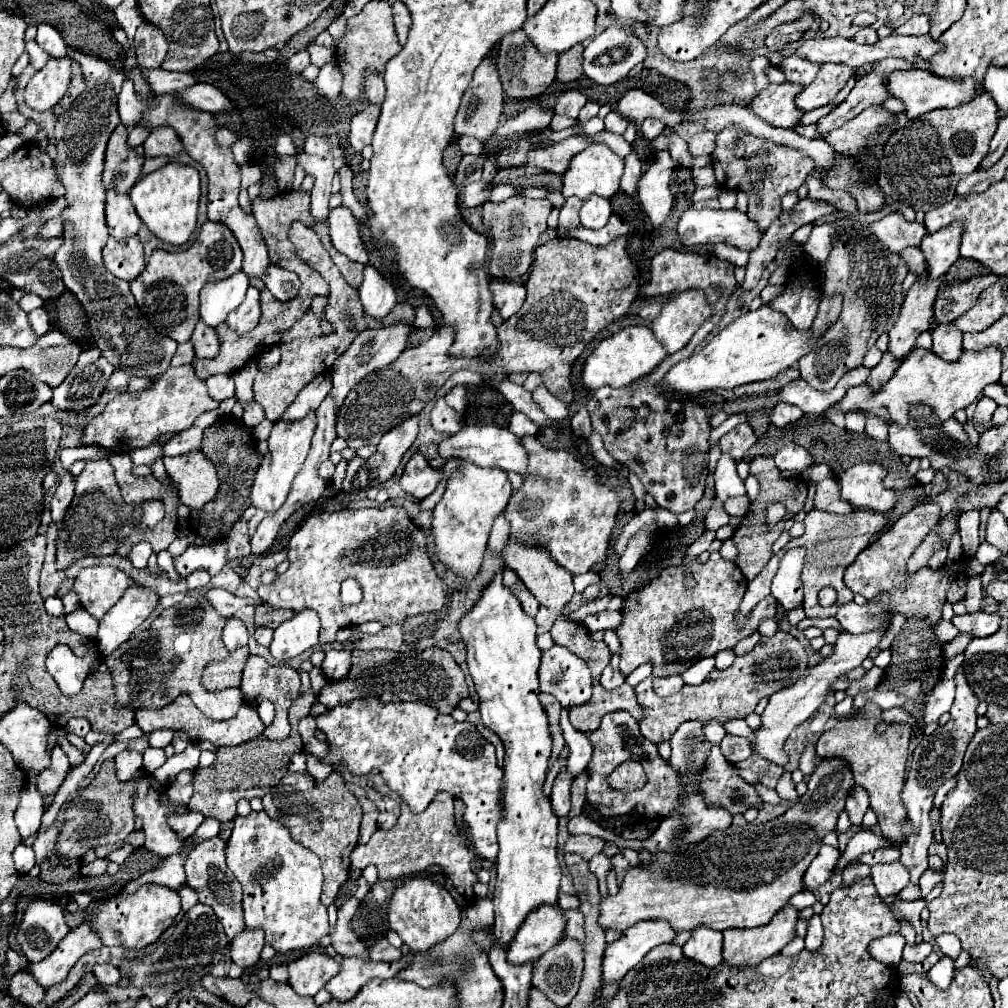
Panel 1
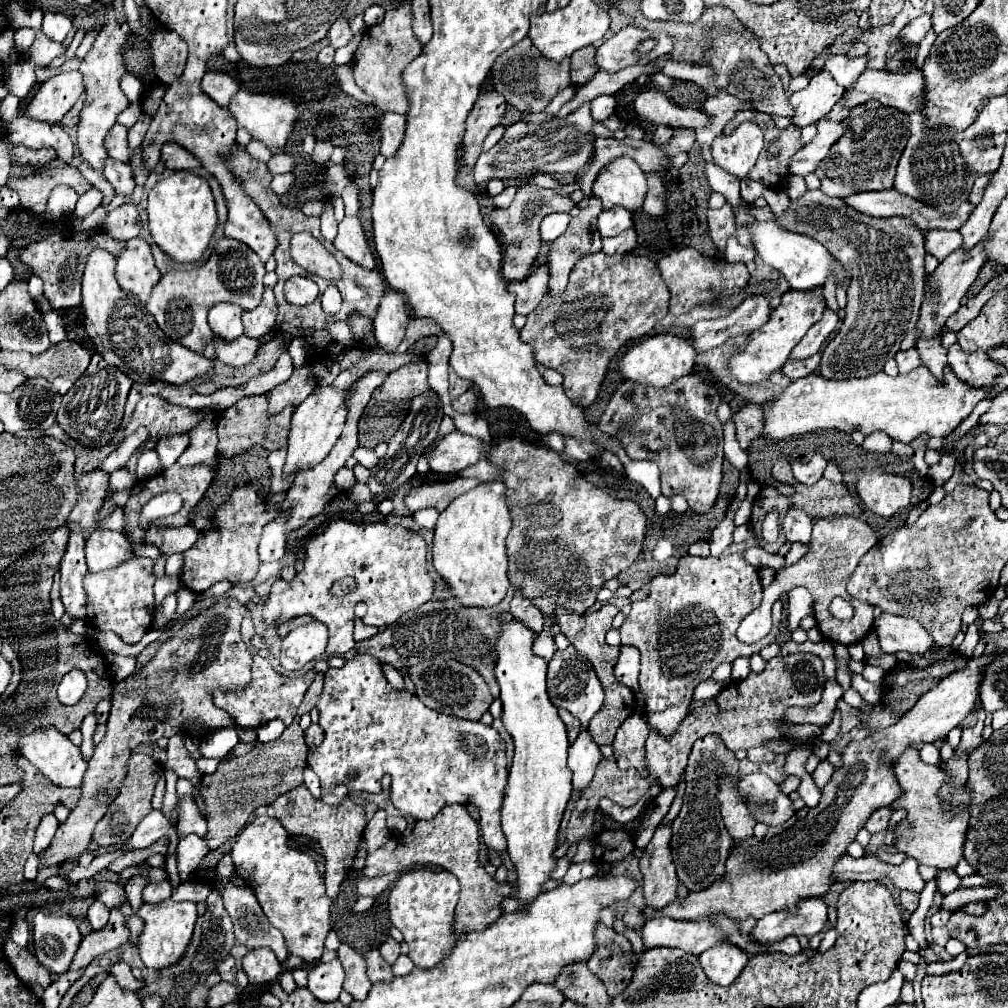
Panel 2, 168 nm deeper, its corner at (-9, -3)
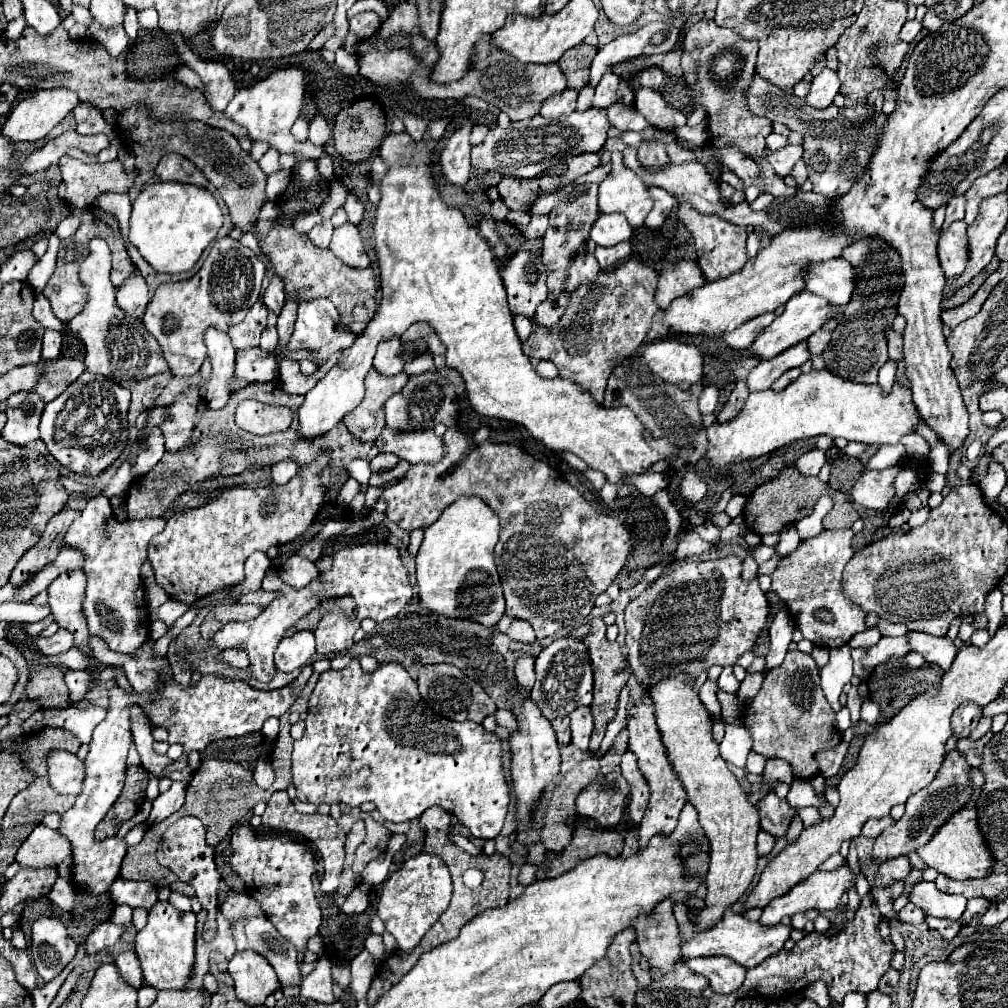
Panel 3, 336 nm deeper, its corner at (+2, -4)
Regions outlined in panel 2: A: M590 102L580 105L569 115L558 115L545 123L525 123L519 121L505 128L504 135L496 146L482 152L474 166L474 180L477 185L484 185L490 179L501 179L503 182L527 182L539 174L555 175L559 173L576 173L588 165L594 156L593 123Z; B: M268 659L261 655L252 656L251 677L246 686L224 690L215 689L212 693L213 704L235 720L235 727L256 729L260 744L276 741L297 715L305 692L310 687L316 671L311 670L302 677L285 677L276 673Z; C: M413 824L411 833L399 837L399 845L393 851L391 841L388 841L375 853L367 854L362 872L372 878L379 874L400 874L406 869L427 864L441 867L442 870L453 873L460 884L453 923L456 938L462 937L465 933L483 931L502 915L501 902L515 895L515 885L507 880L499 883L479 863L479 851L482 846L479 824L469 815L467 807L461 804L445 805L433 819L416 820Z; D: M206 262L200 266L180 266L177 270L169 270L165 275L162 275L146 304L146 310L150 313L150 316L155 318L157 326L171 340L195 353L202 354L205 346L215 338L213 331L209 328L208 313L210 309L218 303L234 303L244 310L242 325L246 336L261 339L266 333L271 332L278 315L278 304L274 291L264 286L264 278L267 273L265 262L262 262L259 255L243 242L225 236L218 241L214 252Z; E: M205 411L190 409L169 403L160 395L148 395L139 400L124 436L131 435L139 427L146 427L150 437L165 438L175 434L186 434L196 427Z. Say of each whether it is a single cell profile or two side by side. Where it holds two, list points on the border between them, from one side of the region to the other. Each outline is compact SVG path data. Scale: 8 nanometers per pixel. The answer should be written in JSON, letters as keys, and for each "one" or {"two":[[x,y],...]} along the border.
{"A":"one","B":{"two":[[286,725],[279,718],[273,718],[255,728]]},"C":"one","D":{"two":[[266,288],[262,292],[257,306],[244,311]]},"E":"one"}

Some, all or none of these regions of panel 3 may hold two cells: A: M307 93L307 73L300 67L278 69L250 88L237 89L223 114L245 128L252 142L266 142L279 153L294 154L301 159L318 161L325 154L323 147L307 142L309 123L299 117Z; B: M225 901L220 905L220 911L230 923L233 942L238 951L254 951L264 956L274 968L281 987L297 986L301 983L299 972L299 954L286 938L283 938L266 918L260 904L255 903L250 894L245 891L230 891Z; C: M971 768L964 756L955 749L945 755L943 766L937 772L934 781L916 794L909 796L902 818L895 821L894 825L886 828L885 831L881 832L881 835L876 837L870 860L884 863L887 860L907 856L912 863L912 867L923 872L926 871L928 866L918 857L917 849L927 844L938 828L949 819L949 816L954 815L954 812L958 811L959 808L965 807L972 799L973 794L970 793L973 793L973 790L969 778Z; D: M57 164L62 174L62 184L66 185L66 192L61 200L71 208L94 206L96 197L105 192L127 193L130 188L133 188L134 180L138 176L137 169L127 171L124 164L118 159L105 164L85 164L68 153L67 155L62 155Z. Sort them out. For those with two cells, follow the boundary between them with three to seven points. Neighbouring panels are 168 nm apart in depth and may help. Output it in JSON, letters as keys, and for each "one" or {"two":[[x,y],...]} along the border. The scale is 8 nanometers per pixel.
{"A":{"two":[[299,117],[292,124],[290,132],[297,140],[306,141]]},"B":{"two":[[263,915],[250,915],[229,921]]},"C":"one","D":"one"}

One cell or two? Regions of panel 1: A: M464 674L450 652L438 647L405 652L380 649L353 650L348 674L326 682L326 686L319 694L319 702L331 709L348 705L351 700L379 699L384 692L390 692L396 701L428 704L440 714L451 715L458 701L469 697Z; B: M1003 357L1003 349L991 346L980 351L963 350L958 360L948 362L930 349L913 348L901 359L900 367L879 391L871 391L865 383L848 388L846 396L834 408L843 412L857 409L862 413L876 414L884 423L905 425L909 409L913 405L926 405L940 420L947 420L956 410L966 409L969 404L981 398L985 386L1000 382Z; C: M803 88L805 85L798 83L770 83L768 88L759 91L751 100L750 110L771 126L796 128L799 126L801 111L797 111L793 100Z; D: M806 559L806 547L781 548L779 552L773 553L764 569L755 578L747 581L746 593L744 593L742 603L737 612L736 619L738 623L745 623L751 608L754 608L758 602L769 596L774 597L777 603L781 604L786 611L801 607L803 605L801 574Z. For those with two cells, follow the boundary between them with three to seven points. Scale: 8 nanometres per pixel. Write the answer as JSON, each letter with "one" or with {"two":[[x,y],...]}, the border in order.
{"A":"one","B":"one","C":"one","D":{"two":[[787,548],[778,561],[778,566],[771,579],[770,595]]}}

